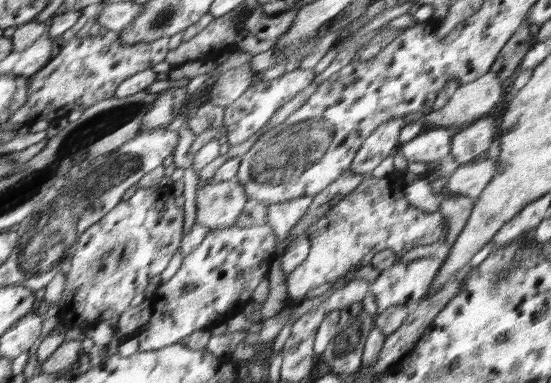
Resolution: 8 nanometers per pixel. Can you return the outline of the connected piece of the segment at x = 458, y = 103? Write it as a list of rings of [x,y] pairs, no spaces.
[[[490,70],[472,82],[461,84],[443,107],[426,112],[420,122],[429,127],[453,126],[460,131],[491,113],[502,97],[505,97],[502,81]]]

